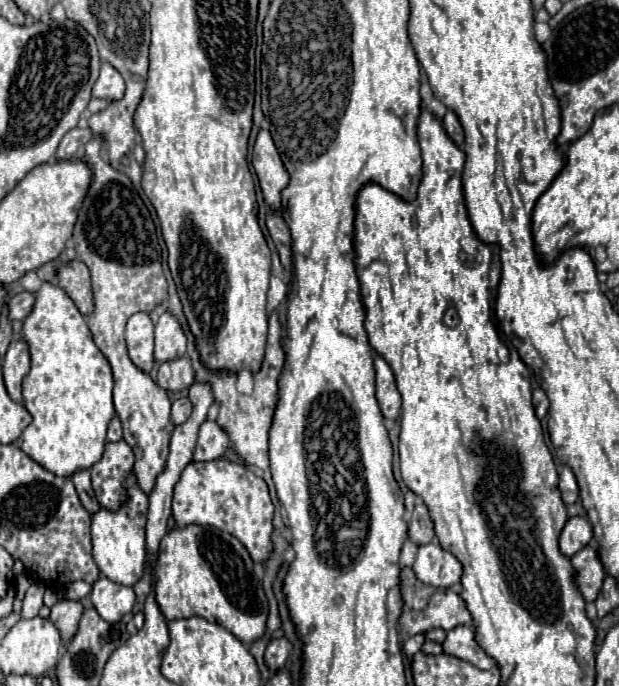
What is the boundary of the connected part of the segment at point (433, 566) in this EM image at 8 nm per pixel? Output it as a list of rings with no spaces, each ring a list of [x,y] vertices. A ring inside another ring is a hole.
[[[426,543],[416,553],[414,573],[426,585],[454,587],[460,583],[462,571],[462,563],[438,543]]]

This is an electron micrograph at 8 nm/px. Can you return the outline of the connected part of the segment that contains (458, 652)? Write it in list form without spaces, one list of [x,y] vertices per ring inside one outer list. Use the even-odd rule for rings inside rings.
[[[460,625],[452,631],[448,631],[448,635],[444,639],[444,653],[464,659],[464,661],[476,665],[478,669],[492,669],[496,665],[496,661],[490,655],[486,655],[480,649],[480,645],[476,643],[476,635],[470,625]]]

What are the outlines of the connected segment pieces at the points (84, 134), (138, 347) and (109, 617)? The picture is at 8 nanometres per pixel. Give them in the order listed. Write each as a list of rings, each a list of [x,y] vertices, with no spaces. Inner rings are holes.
[[[74,127],[70,129],[64,139],[60,141],[60,147],[58,147],[58,159],[70,159],[70,157],[76,157],[76,153],[82,153],[84,145],[92,139],[92,129],[80,129],[80,127]]]
[[[134,313],[126,323],[126,345],[130,361],[144,373],[154,367],[154,323],[148,313]]]
[[[100,577],[92,585],[90,601],[104,621],[114,623],[114,621],[120,621],[122,617],[130,615],[136,597],[134,597],[132,587],[118,585],[106,577]]]

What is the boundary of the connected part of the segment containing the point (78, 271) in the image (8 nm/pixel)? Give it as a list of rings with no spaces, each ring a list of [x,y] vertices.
[[[66,261],[56,267],[58,287],[74,301],[82,315],[88,315],[94,309],[94,297],[90,287],[90,271],[82,261]]]

